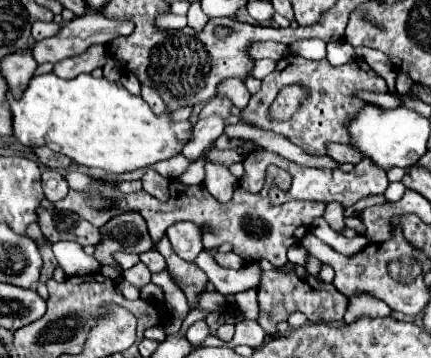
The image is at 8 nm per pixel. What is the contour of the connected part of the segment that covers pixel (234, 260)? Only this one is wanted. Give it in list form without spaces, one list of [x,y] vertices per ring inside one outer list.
[[[217,252],[215,260],[223,266],[223,268],[243,268],[245,262],[243,258],[239,258],[235,252]]]

